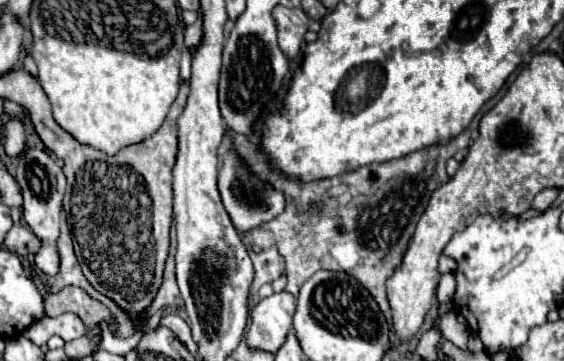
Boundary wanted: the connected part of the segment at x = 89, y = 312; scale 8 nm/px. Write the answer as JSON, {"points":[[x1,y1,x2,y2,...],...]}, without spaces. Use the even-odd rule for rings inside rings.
{"points":[[42,285,40,293,44,295,44,305,46,305,46,315,58,317,62,313,76,313,90,329,94,329,100,321,108,321,108,309,100,303,94,301,82,291,80,287,64,287,60,293,46,293]]}

